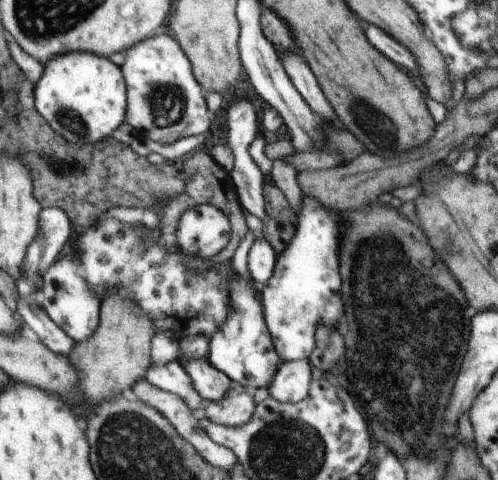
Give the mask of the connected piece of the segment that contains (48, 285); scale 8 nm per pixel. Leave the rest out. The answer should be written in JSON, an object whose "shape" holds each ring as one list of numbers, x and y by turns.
{"shape":[[67,256,59,259,46,273,42,273,41,290,44,298,41,301,43,308,49,313,53,320,61,325,67,334,80,343,87,341,95,334,100,325,100,312,102,311,102,298,87,284,81,260,79,256]]}

